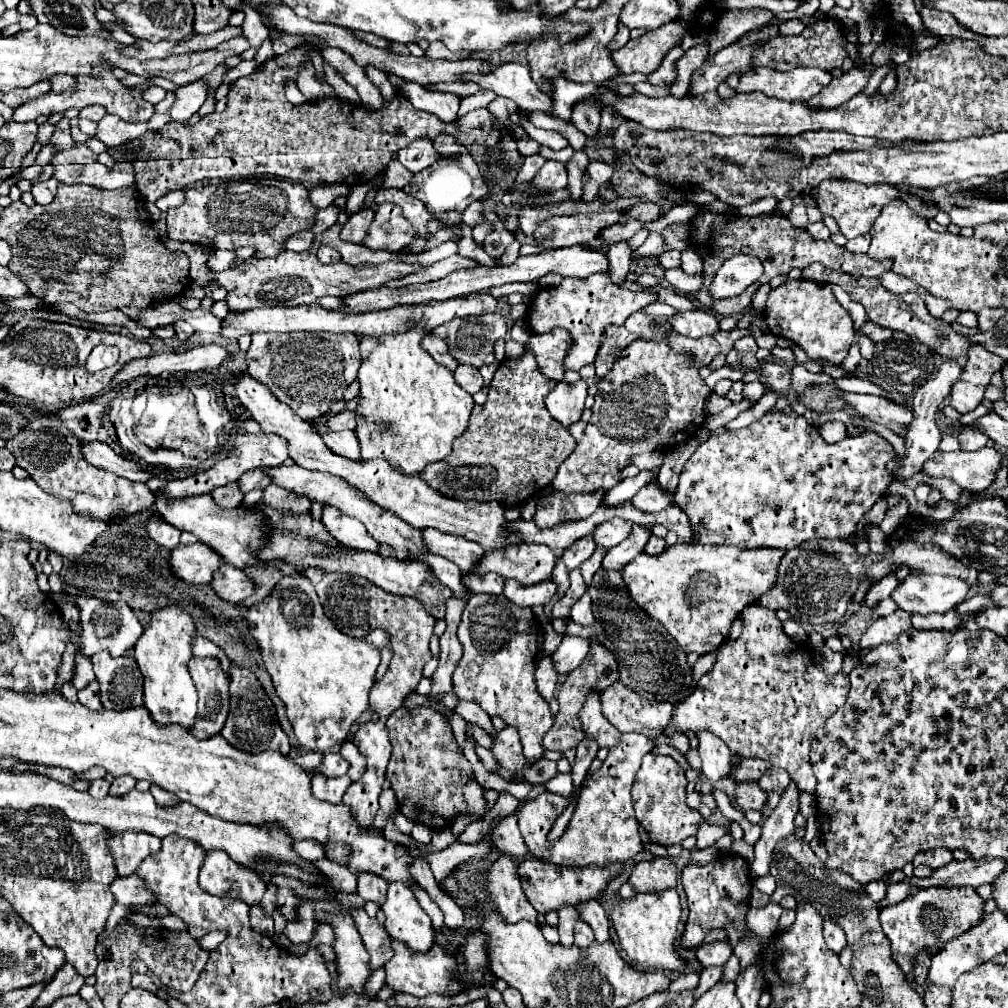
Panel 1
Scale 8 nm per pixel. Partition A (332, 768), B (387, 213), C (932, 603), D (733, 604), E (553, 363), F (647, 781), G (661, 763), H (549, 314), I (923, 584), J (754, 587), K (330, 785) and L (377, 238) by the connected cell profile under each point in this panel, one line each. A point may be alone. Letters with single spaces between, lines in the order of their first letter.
A
B L
C I
D J
E
F G
H
K

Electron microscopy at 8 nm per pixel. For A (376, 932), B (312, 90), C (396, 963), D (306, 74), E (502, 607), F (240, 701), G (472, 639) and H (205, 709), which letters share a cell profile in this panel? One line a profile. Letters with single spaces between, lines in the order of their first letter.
A
B D
C
E G
F
H

